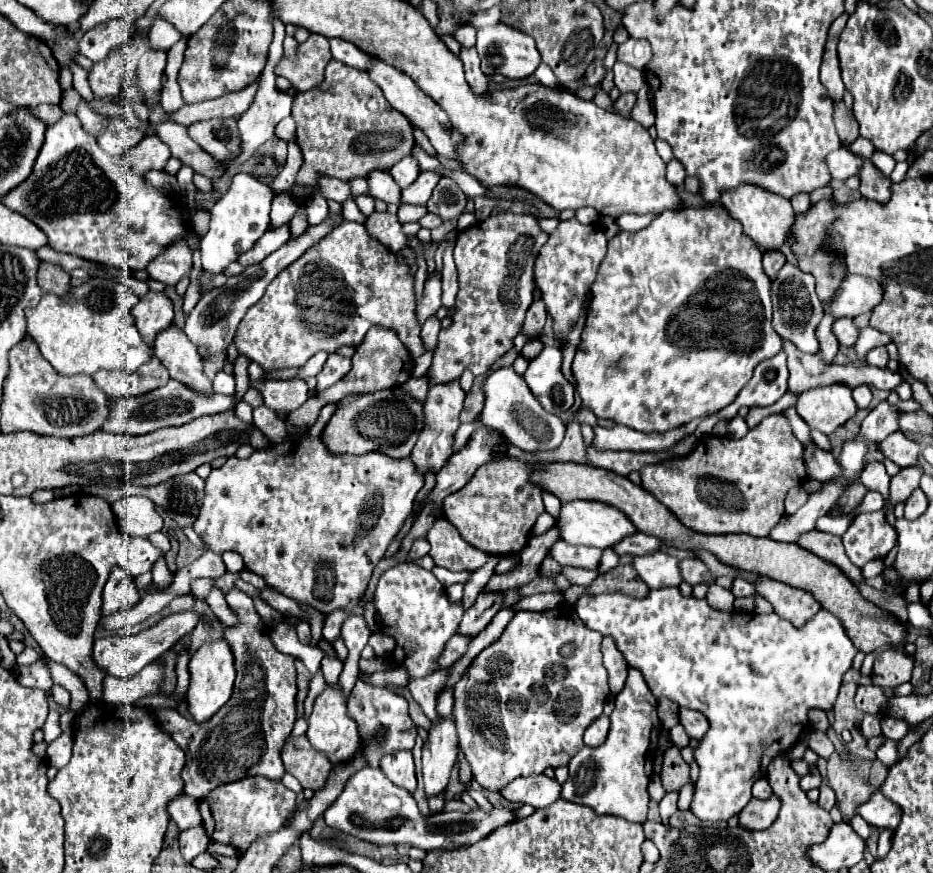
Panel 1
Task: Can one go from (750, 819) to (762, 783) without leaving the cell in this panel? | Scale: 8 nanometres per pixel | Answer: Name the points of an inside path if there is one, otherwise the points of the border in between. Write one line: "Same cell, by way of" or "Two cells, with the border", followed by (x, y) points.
Two cells, with the border (753, 797), (766, 800), (769, 799), (773, 794)

